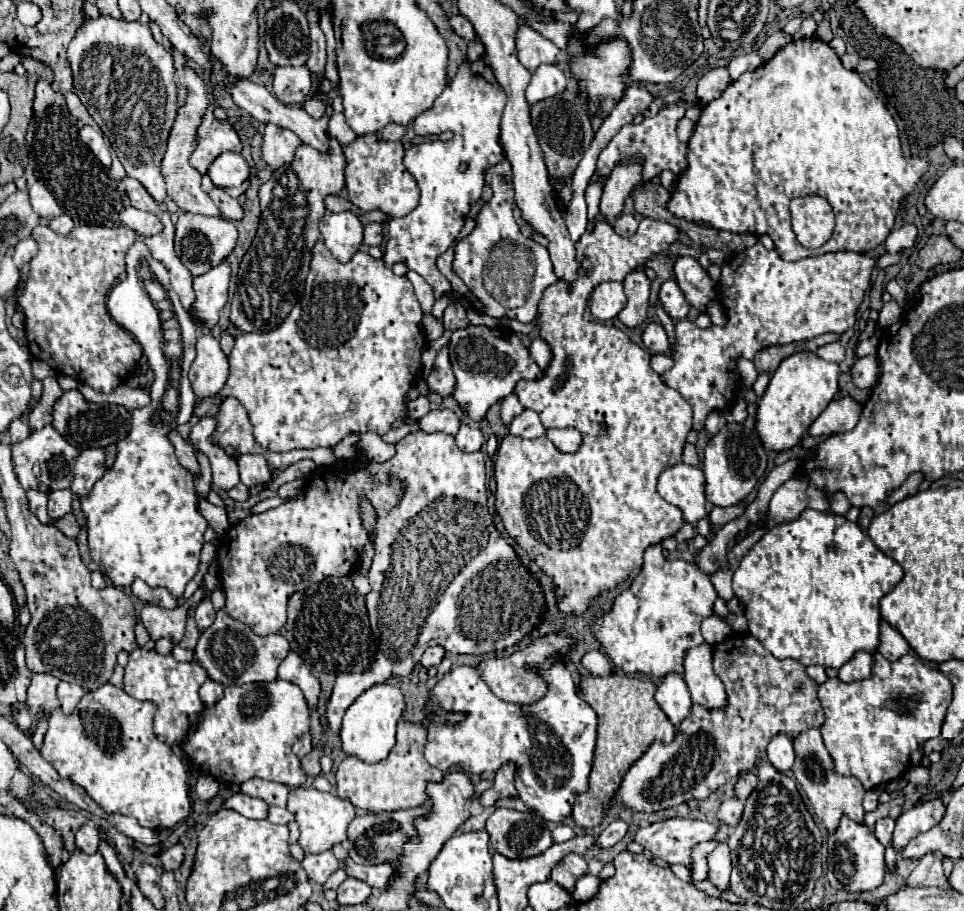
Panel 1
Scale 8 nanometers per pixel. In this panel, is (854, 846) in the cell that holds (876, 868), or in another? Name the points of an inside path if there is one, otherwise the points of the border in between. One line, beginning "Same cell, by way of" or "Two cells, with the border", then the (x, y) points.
Same cell, by way of (863, 851)

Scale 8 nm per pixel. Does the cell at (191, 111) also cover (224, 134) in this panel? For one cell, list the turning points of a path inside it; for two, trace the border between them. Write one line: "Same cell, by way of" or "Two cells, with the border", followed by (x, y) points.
Two cells, with the border (190, 159), (191, 154), (193, 154), (196, 148), (197, 132), (203, 121), (203, 116), (205, 116), (207, 108), (214, 104)

